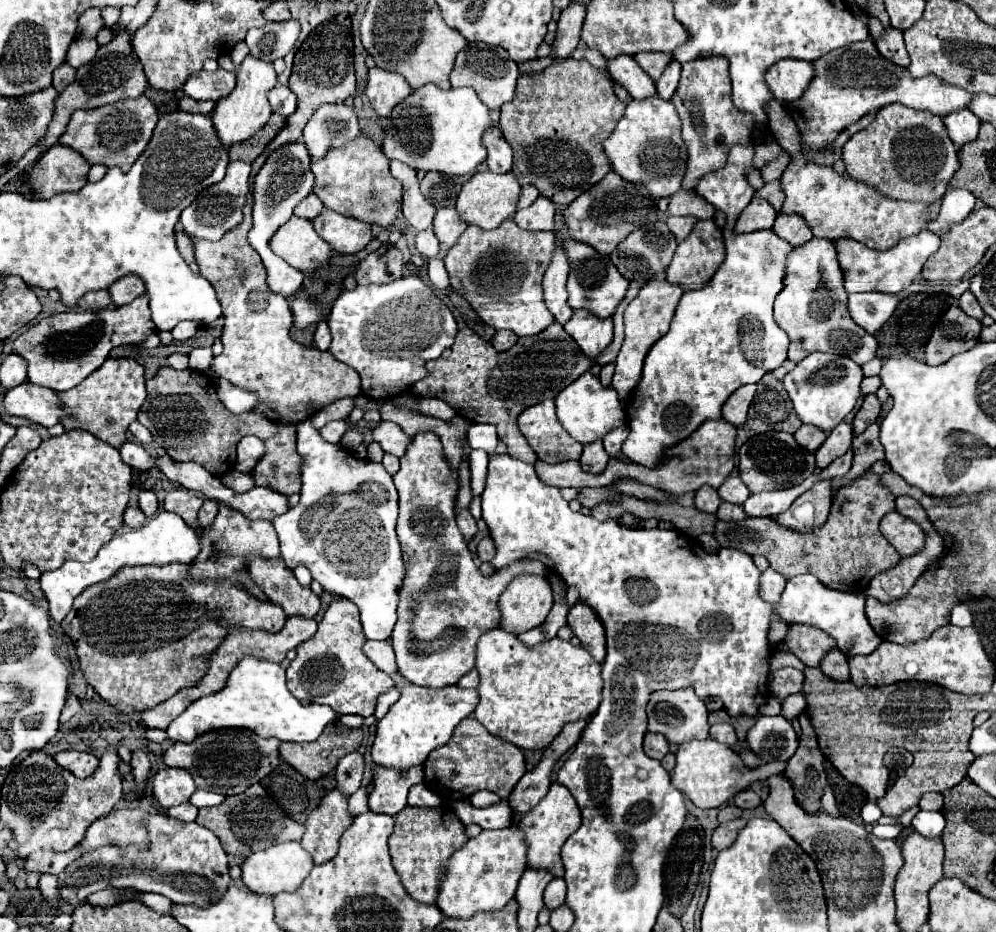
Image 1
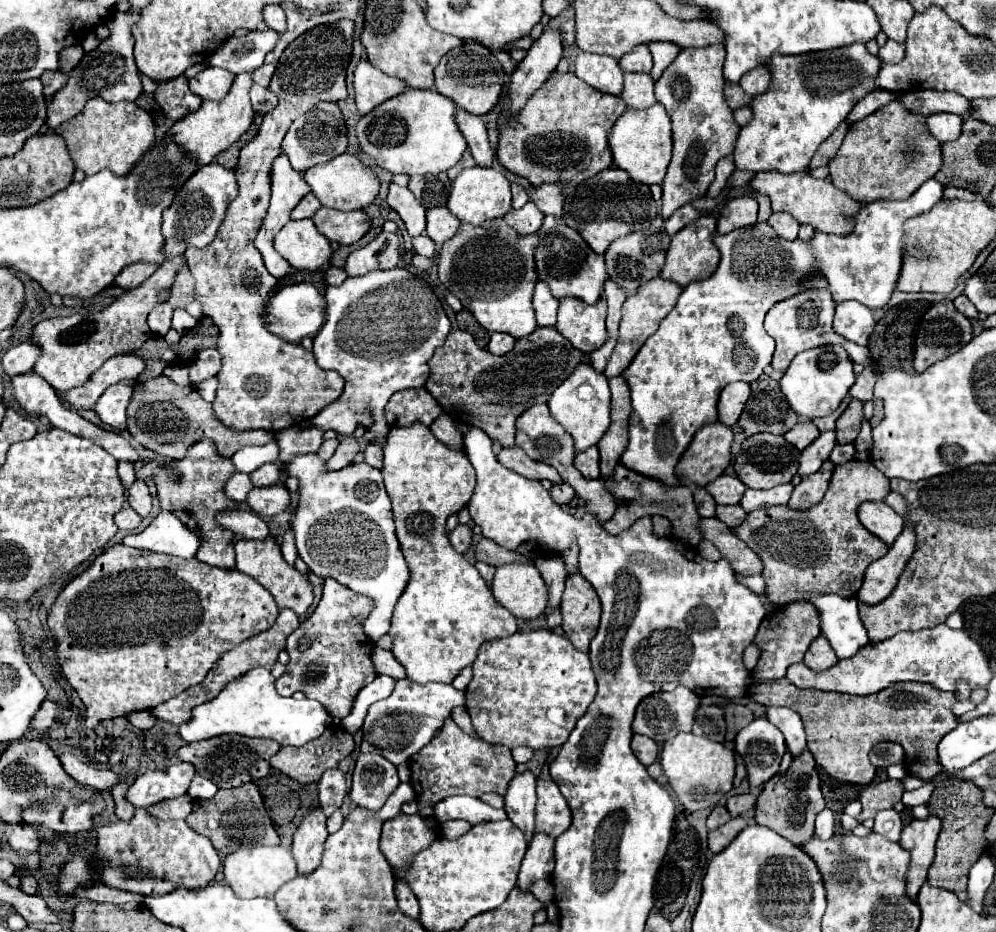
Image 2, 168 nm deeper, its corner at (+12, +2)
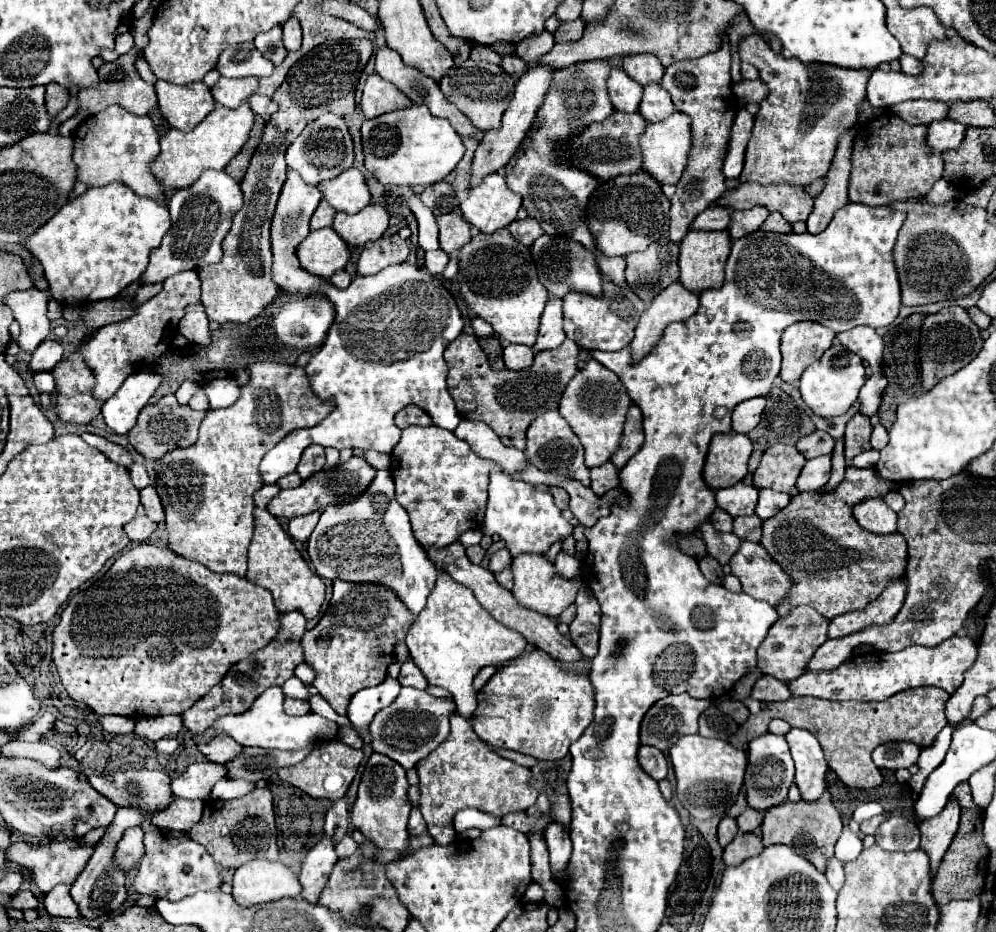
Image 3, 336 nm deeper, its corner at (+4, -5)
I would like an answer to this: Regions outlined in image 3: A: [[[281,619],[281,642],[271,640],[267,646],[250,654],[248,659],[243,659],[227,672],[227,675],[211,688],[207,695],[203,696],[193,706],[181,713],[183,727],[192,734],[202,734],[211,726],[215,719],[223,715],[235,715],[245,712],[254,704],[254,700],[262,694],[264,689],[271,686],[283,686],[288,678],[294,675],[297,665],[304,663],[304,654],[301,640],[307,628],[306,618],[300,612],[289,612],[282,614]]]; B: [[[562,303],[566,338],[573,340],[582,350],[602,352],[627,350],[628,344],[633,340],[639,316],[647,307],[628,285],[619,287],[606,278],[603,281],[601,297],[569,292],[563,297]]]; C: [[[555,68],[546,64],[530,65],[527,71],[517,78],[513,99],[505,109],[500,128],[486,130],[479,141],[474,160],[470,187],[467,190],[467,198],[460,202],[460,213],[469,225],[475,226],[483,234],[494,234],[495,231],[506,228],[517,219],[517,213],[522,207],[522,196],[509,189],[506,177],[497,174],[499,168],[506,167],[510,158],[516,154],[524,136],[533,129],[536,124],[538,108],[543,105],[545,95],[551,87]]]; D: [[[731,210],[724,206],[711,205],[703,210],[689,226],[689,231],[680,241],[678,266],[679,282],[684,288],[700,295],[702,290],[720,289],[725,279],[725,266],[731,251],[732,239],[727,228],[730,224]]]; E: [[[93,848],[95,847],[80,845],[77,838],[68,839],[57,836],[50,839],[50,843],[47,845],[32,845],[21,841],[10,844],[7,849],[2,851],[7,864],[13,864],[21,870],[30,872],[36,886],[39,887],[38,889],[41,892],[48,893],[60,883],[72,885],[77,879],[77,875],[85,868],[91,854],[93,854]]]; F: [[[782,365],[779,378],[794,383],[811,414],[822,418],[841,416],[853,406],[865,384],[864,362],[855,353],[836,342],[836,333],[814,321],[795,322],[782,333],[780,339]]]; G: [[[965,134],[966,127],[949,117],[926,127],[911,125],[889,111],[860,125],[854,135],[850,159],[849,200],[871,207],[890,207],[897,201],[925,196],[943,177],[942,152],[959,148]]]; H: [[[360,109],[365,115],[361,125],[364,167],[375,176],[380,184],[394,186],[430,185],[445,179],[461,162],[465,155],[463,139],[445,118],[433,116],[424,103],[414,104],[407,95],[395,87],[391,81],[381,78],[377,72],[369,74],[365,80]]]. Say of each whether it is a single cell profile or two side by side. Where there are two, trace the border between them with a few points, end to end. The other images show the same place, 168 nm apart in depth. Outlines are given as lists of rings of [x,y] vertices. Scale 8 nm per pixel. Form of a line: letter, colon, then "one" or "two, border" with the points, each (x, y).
A: one
B: one
C: two, border (496, 172), (488, 173), (477, 184), (470, 187)
D: two, border (726, 229), (691, 229), (689, 231)
E: one
F: two, border (835, 342), (800, 374), (796, 384)
G: two, border (928, 127), (925, 136), (926, 142), (941, 153)
H: two, border (413, 104), (389, 111), (365, 119)

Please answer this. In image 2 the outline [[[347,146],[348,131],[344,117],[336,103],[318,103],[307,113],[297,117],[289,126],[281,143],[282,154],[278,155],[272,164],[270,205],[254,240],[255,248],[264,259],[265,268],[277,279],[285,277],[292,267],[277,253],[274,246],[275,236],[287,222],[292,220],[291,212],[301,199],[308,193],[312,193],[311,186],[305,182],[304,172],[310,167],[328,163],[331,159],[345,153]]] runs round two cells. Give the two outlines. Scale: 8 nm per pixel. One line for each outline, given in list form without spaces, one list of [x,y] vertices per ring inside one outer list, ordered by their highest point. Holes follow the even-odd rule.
[[[321,102],[291,123],[281,143],[281,150],[295,171],[305,172],[345,153],[347,146],[348,131],[341,110],[336,103]]]
[[[285,154],[278,155],[272,164],[271,171],[271,200],[270,205],[265,214],[264,221],[259,228],[259,231],[255,237],[254,245],[258,249],[259,253],[264,259],[265,268],[267,271],[274,275],[277,279],[285,277],[291,270],[291,265],[287,260],[283,259],[274,246],[275,236],[281,231],[283,226],[287,222],[292,220],[291,212],[297,207],[297,204],[308,195],[312,193],[311,186],[305,182],[304,172],[295,171],[291,162],[288,161],[288,157]]]

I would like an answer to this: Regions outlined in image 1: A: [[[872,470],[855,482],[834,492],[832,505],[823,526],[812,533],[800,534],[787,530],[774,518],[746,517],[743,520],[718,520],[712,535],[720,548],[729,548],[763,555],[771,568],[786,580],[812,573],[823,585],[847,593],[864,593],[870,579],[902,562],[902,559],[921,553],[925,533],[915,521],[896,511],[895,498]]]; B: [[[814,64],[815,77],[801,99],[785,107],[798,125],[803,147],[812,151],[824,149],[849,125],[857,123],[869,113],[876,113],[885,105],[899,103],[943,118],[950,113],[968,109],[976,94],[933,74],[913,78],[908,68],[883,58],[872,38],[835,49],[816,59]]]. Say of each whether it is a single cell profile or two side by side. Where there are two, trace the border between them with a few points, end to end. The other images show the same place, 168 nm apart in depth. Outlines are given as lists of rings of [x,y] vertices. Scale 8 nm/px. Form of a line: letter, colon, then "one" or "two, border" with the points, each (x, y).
A: two, border (895, 511), (889, 512), (880, 521), (879, 530), (886, 540), (904, 557)
B: one

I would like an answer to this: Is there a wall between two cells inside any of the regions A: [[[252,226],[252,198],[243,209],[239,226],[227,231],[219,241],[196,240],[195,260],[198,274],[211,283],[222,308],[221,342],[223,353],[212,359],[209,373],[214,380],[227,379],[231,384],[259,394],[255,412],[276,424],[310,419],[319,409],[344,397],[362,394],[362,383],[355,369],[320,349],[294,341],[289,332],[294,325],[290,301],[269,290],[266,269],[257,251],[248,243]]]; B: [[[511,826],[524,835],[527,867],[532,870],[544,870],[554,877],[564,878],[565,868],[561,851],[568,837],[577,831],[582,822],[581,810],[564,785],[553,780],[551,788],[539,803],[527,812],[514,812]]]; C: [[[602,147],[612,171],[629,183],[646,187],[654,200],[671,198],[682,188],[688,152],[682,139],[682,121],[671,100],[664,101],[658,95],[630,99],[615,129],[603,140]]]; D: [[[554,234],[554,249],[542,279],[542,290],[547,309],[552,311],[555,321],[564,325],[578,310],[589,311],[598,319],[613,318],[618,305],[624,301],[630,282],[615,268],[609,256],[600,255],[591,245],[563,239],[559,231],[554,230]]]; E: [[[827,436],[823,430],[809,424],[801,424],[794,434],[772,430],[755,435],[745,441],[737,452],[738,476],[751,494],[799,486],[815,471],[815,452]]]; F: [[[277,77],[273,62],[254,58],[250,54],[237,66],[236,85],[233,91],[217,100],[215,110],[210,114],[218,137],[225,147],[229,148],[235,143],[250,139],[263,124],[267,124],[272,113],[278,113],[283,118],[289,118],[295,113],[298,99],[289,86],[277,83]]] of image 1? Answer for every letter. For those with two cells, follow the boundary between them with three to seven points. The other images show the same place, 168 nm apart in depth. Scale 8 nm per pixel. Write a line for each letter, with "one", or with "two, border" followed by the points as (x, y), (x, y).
A: one
B: one
C: one
D: two, border (564, 239), (562, 244), (570, 262), (570, 269), (565, 283), (566, 302), (573, 311)
E: two, border (793, 434), (794, 440), (800, 446), (814, 454)
F: two, border (278, 84), (267, 93), (268, 103), (272, 112)

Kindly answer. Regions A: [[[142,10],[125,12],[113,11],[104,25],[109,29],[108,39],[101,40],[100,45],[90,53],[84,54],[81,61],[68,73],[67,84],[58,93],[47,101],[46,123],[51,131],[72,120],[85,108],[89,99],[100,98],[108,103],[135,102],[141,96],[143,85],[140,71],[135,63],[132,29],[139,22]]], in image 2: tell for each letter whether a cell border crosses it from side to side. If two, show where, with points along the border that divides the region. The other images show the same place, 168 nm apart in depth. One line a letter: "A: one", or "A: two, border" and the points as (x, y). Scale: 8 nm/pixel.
A: one

